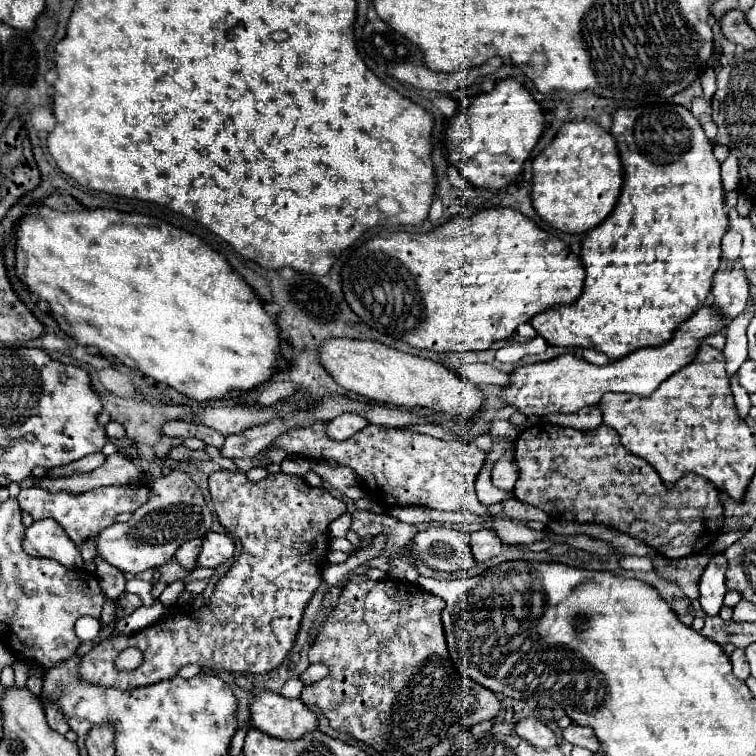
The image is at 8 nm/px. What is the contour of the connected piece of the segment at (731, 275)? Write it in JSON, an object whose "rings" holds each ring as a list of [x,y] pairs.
{"rings":[[[721,264],[713,278],[713,306],[731,322],[739,316],[749,302],[749,282],[743,264]]]}

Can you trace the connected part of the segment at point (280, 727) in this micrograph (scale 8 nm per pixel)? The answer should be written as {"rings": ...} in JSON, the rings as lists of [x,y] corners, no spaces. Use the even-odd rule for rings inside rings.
{"rings":[[[269,690],[255,696],[251,704],[251,722],[261,732],[283,740],[299,740],[319,726],[317,714],[301,700],[289,700]]]}

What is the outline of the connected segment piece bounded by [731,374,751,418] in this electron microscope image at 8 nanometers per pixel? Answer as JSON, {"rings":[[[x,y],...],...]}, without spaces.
{"rings":[[[733,374],[733,380],[731,380],[731,392],[735,396],[735,404],[737,404],[737,410],[743,414],[743,418],[747,416],[749,408],[751,408],[751,402],[749,402],[749,394],[743,390],[743,386],[739,386],[737,382],[737,374]]]}

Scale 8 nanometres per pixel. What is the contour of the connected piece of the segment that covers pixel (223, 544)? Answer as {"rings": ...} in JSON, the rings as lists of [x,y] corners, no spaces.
{"rings":[[[209,532],[203,538],[203,548],[199,554],[199,566],[203,568],[217,568],[227,562],[235,552],[235,540],[229,534]]]}

